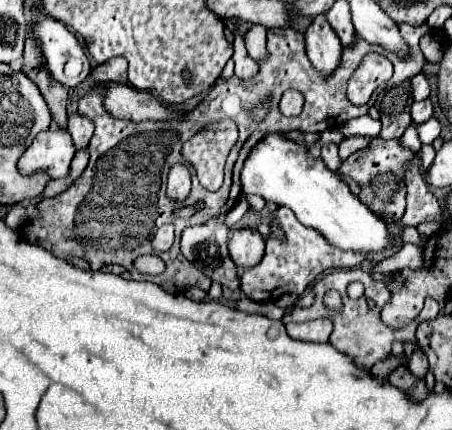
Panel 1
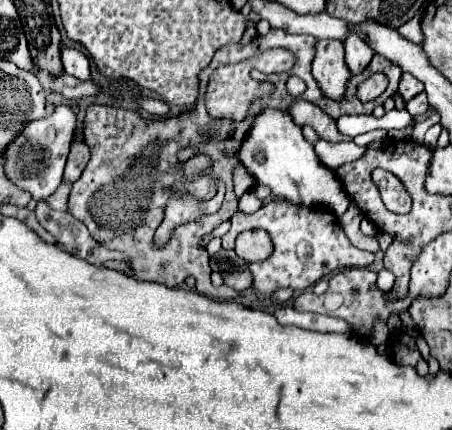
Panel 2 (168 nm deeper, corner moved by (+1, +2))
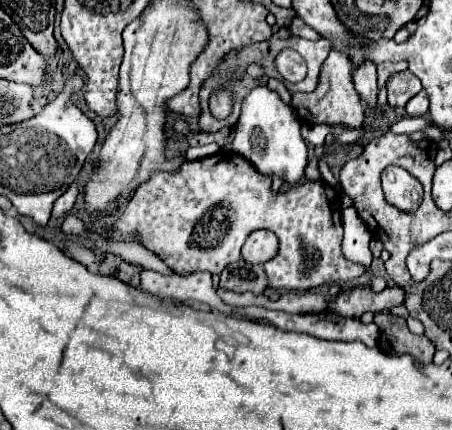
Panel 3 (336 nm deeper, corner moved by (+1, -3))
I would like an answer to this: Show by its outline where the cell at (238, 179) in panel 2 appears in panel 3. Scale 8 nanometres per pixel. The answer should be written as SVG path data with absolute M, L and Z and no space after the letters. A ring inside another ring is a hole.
M218 152L208 158L184 162L180 172L154 172L150 180L140 184L136 194L130 198L124 214L116 222L116 234L130 236L134 232L140 234L140 244L160 256L172 270L178 274L192 274L208 270L212 274L220 274L228 262L240 258L240 248L244 238L260 228L272 230L280 240L280 254L276 254L268 264L264 264L268 286L276 290L312 290L326 282L352 280L366 272L362 264L350 262L342 254L342 206L340 196L326 182L304 182L300 186L290 188L288 192L272 194L272 180L268 176L258 174L250 162L236 152ZM290 250L290 252L288 252ZM290 254L292 264L284 264ZM200 264L200 268L198 268ZM206 264L206 268L202 268Z

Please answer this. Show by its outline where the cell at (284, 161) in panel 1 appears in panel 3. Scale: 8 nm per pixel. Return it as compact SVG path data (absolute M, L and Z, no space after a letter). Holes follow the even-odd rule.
M266 86L254 88L242 104L242 114L236 124L232 150L246 160L264 176L280 176L284 184L296 186L304 180L304 168L308 164L308 146L300 136L300 120L280 96Z

